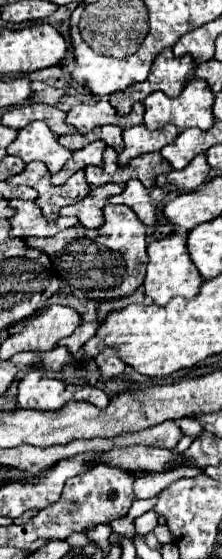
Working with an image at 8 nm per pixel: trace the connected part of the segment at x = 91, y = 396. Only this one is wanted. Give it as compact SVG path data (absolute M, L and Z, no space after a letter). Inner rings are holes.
M30 370L18 384L18 404L20 408L32 410L60 410L70 400L86 400L96 408L108 406L108 396L104 390L94 386L74 386L62 380L42 376Z

